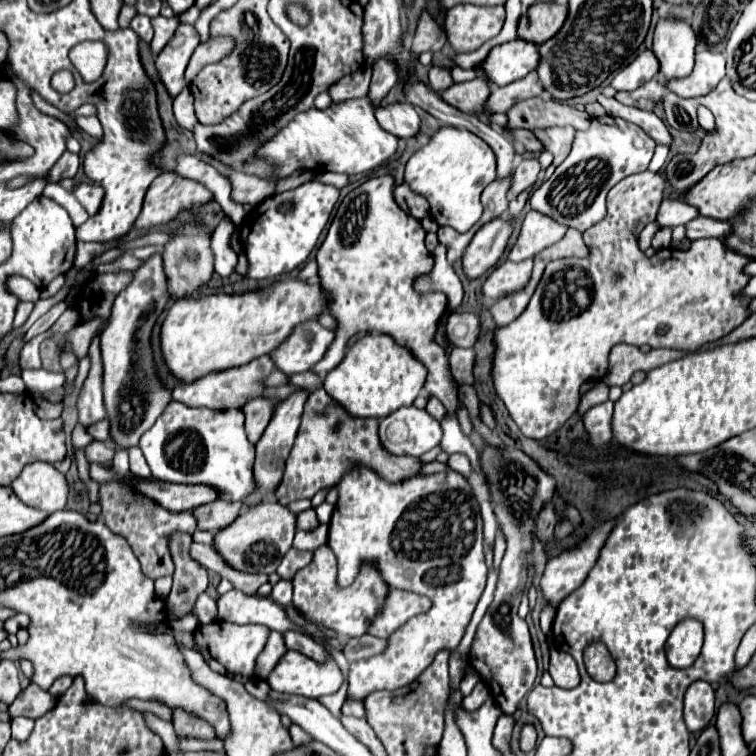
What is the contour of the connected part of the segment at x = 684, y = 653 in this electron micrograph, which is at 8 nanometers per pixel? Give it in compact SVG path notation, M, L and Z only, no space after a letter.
M682 620L666 642L668 664L677 669L691 666L701 652L703 640L704 629L698 620Z

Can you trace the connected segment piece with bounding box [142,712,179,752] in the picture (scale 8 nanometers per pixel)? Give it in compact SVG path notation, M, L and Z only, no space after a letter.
M142 712L142 716L146 716L146 724L148 724L154 732L158 732L158 736L161 737L166 749L175 752L179 751L176 732L170 722L158 718L158 716L152 714L152 712Z

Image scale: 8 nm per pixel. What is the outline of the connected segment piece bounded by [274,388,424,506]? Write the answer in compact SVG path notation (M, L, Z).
M324 388L310 392L302 420L304 424L298 430L298 440L292 446L298 448L298 452L290 452L285 462L282 482L274 494L276 500L284 506L302 498L310 500L320 488L332 488L340 482L342 474L354 464L366 464L390 482L400 482L410 476L418 476L424 466L422 460L414 460L412 456L390 456L390 452L382 448L382 442L378 438L380 420L356 418L348 412L342 412L342 408L328 396Z

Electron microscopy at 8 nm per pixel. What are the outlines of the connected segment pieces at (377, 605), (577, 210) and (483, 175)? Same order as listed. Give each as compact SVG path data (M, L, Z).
M328 546L314 550L312 562L296 572L292 584L294 584L292 604L304 614L304 618L316 626L336 632L340 638L356 638L366 634L370 624L376 620L378 612L382 612L386 592L390 592L390 586L386 584L386 580L382 580L378 568L372 568L372 564L362 564L352 586L336 588L336 560L334 552L330 552Z
M602 116L602 118L592 118L590 128L584 132L576 132L574 136L574 144L572 150L568 154L568 158L554 170L554 174L550 176L550 180L542 182L530 196L530 206L546 216L552 216L556 222L572 226L580 232L588 230L590 226L594 226L596 222L600 222L606 216L606 194L608 190L618 184L622 178L636 174L636 172L644 172L650 164L650 158L654 154L654 140L648 138L642 128L638 128L632 122L626 122L622 118L616 116Z
M442 126L426 146L422 146L406 164L404 182L424 196L430 204L430 216L438 226L450 226L468 232L482 216L480 194L486 184L496 180L496 156L490 146L468 130Z

